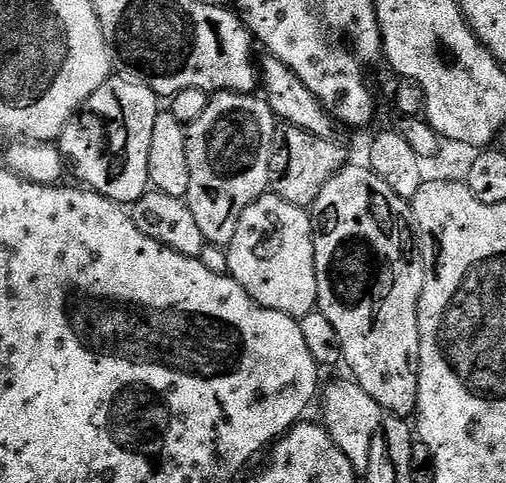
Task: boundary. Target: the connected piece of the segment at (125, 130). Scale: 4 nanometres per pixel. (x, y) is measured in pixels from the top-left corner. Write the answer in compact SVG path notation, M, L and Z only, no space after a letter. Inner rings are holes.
M117 78L105 80L100 86L100 90L96 90L86 101L92 105L90 110L96 110L94 112L94 120L98 123L96 130L103 129L112 134L110 135L112 140L104 140L104 142L114 142L114 146L110 146L114 150L108 150L108 152L114 152L114 164L112 168L108 168L108 174L112 174L112 183L106 188L100 188L98 192L110 200L115 200L117 204L132 206L150 188L148 150L152 150L152 126L156 126L156 118L160 111L160 105L158 105L160 104L160 97L152 90L148 90L148 86L137 83L133 79L118 79L122 80L117 80Z

